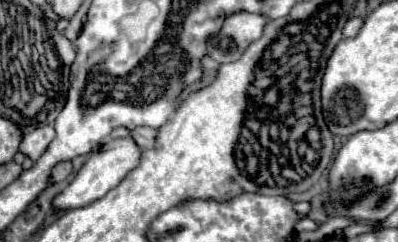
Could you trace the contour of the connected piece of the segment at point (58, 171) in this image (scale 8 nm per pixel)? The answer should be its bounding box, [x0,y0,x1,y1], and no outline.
[53,162,73,182]

